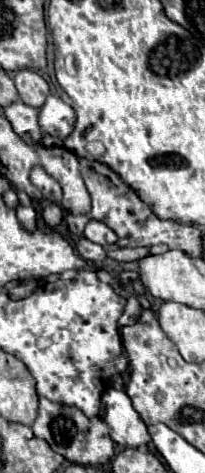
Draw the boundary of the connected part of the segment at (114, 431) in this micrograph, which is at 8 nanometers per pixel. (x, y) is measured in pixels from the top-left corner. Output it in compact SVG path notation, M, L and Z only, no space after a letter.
M106 389L102 395L104 421L110 427L110 437L120 447L144 447L150 443L148 429L136 409L132 407L126 391Z

